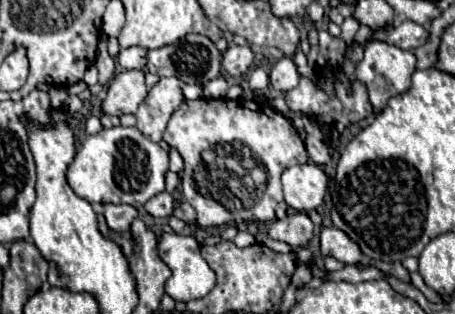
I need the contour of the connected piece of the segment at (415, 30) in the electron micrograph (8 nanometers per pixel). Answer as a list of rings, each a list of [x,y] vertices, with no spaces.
[[[402,22],[398,26],[388,26],[386,30],[372,32],[372,40],[382,40],[392,46],[398,46],[402,50],[414,50],[422,46],[428,38],[428,32],[424,26],[416,22]]]

